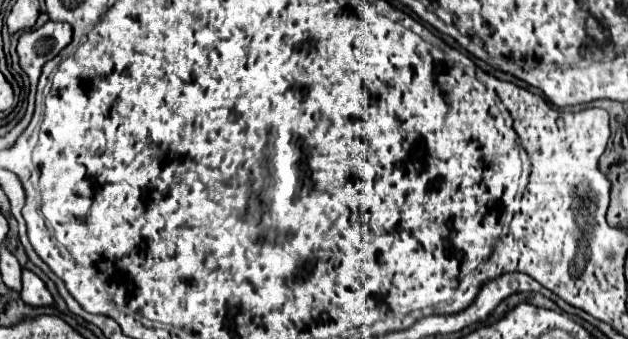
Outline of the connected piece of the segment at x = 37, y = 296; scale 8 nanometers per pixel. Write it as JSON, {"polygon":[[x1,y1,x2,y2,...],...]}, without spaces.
{"polygon":[[21,269,21,281,23,281,23,287,21,287,21,299,29,305,53,305,53,297,51,293,47,291,45,283,33,275,33,271,29,269]]}

